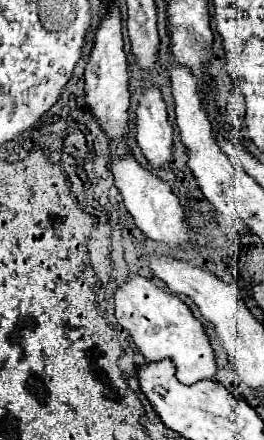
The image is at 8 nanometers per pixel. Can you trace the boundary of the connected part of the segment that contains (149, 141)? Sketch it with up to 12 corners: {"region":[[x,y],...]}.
{"region":[[160,90],[136,110],[136,142],[152,168],[168,168],[172,126]]}

